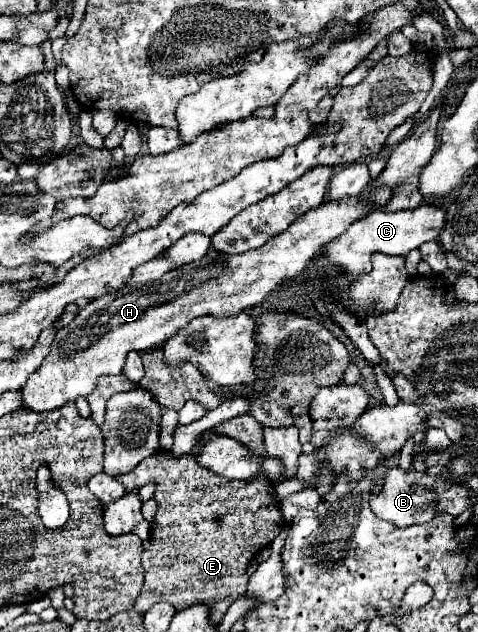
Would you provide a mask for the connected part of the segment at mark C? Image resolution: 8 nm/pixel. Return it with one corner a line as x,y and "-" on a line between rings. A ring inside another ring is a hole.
421,203
419,207
405,211
377,209
367,217
355,221
341,237
331,241
325,251
325,261
329,263
329,267
343,267
347,279
357,279
369,273
373,253
407,255
409,251
419,249
427,241
437,241
443,227
445,227
445,209
429,203

